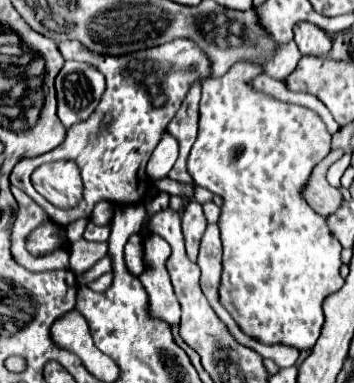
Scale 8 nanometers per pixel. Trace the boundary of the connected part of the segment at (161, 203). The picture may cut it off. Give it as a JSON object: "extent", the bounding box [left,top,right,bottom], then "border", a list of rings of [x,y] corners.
{"extent":[146,192,170,220],"border":[[[166,192],[166,194],[158,194],[152,202],[148,202],[146,204],[146,210],[148,210],[148,220],[150,220],[150,216],[154,214],[154,212],[160,212],[160,210],[166,210],[168,208],[168,202],[170,202],[170,194]]]}

